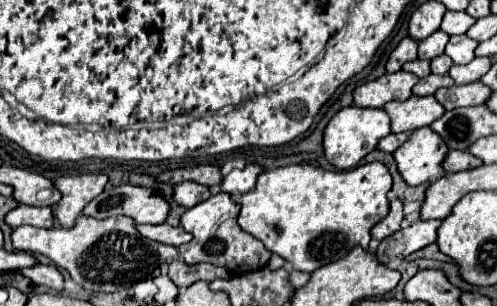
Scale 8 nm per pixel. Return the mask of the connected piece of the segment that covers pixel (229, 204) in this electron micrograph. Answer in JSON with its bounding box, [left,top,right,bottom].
[178,192,272,274]

